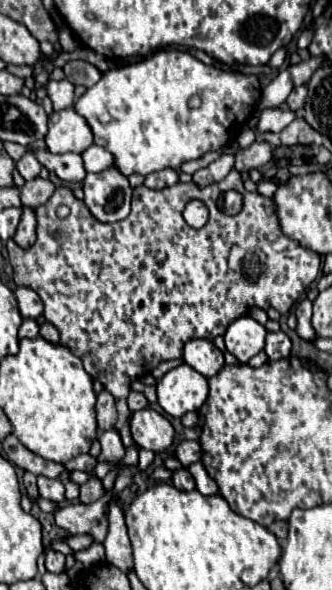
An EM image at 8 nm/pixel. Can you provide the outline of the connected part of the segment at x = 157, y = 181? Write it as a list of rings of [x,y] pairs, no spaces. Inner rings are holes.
[[[163,169],[163,171],[155,171],[155,173],[149,173],[145,177],[145,187],[149,189],[165,189],[165,187],[171,187],[179,181],[179,175],[177,171],[173,169]]]

